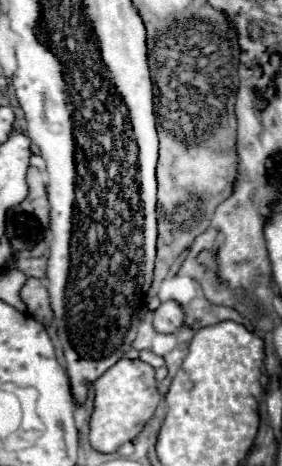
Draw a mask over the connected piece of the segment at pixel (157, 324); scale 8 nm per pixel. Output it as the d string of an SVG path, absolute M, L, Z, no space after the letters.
M165 302L155 310L153 328L157 332L171 334L171 332L177 332L183 326L183 320L185 320L183 308L177 302Z

